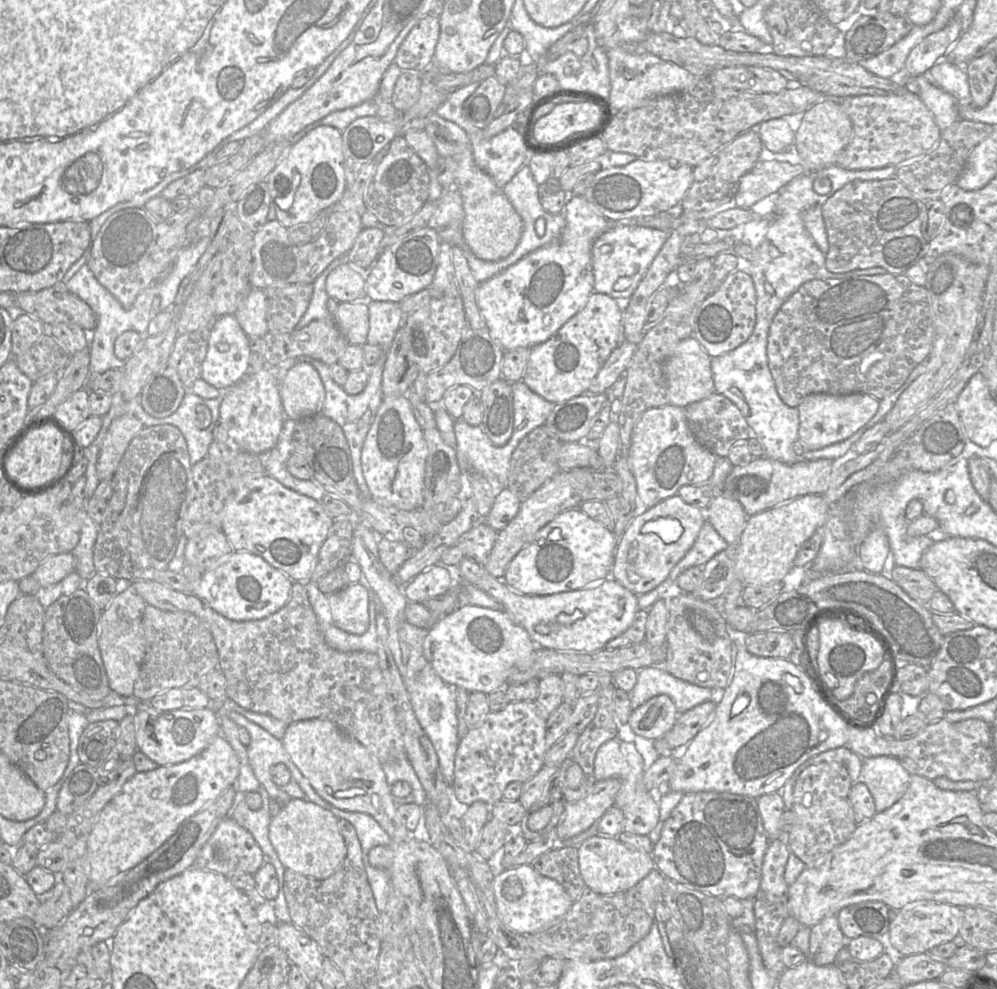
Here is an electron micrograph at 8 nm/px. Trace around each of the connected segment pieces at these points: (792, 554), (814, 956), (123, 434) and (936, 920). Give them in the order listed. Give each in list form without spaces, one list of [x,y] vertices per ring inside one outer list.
[[[811,494],[748,516],[736,546],[727,546],[703,565],[702,583],[691,593],[703,601],[711,601],[721,596],[735,579],[739,579],[744,586],[782,581],[794,566],[801,546],[823,527],[830,510],[831,505],[823,495]]]
[[[836,915],[823,918],[811,927],[808,961],[818,966],[834,964],[836,955],[847,939],[842,933]]]
[[[123,415],[111,422],[96,465],[100,481],[112,478],[130,441],[143,428],[143,423],[132,415]]]
[[[937,902],[900,909],[890,921],[888,931],[890,942],[902,956],[926,953],[933,947],[950,942],[957,937],[962,917],[963,908]]]

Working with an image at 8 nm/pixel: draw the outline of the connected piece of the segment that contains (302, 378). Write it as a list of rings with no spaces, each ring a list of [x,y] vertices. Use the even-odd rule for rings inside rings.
[[[306,362],[290,368],[280,382],[284,412],[295,421],[322,413],[325,395],[318,371]]]

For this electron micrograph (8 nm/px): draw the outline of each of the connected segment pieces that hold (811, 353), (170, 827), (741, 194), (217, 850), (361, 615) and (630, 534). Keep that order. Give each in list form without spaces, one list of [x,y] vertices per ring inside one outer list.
[[[885,273],[854,276],[845,279],[813,279],[801,285],[783,303],[775,315],[770,326],[767,342],[768,366],[780,399],[789,407],[798,407],[807,395],[816,393],[847,395],[860,392],[881,400],[897,391],[904,384],[912,370],[929,357],[934,337],[935,328],[930,295],[924,286],[913,283],[905,274]]]
[[[218,733],[209,745],[187,761],[158,766],[154,770],[131,776],[102,808],[87,839],[87,858],[90,864],[91,891],[103,887],[125,874],[159,848],[188,817],[215,800],[234,784],[239,774],[239,761],[230,744]]]
[[[758,161],[756,165],[748,171],[741,179],[735,200],[739,208],[749,208],[766,196],[780,191],[787,183],[794,178],[807,173],[807,168],[802,164],[791,165],[783,161]]]
[[[224,817],[201,848],[194,866],[220,874],[254,874],[265,863],[265,857],[253,836],[232,817]]]
[[[355,583],[328,595],[333,624],[350,634],[361,635],[369,626],[369,593]]]
[[[677,494],[648,508],[619,537],[610,577],[635,595],[655,589],[693,546],[705,522],[705,511],[685,503]]]

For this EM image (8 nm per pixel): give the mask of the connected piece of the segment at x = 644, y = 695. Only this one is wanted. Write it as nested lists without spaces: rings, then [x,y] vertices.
[[[659,666],[638,670],[636,685],[627,693],[632,709],[641,706],[655,696],[667,695],[680,714],[709,701],[712,689],[678,679]]]

